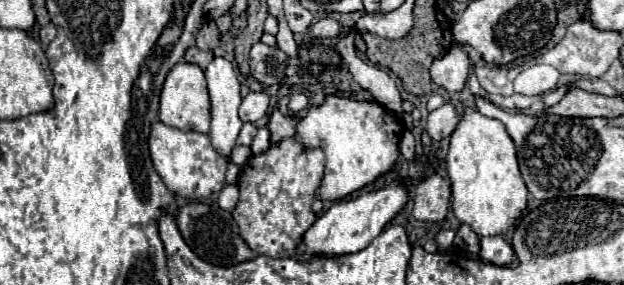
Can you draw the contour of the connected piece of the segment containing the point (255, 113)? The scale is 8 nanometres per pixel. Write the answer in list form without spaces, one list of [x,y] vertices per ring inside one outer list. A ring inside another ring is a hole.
[[[250,92],[242,98],[240,104],[240,120],[242,122],[256,122],[268,114],[268,94],[266,92]]]

